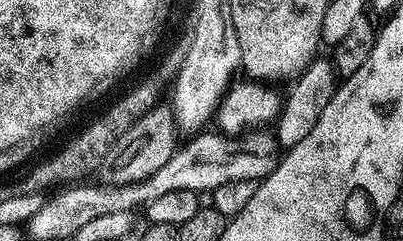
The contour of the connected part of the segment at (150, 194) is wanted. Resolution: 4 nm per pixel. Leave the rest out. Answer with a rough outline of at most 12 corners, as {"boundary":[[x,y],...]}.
{"boundary":[[195,135],[146,180],[92,182],[94,219],[174,191],[206,194],[275,170],[264,150]]}

